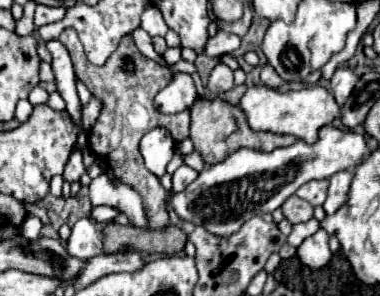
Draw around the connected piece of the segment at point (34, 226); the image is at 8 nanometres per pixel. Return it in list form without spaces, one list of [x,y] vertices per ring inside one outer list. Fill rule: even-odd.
[[[29,216],[29,220],[21,226],[21,234],[25,238],[37,238],[39,236],[39,230],[41,230],[41,220],[37,216]]]

